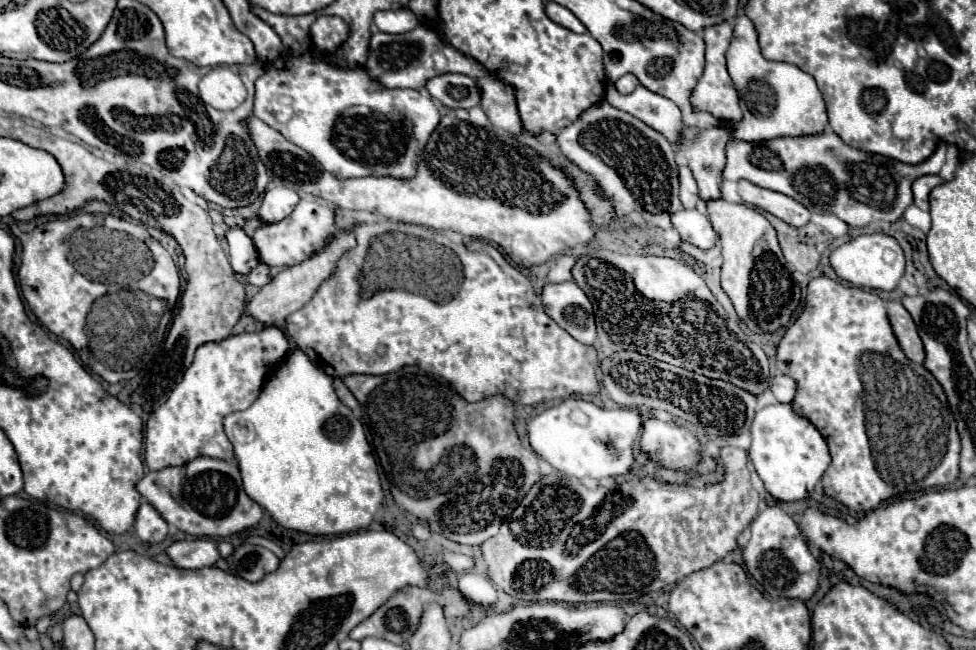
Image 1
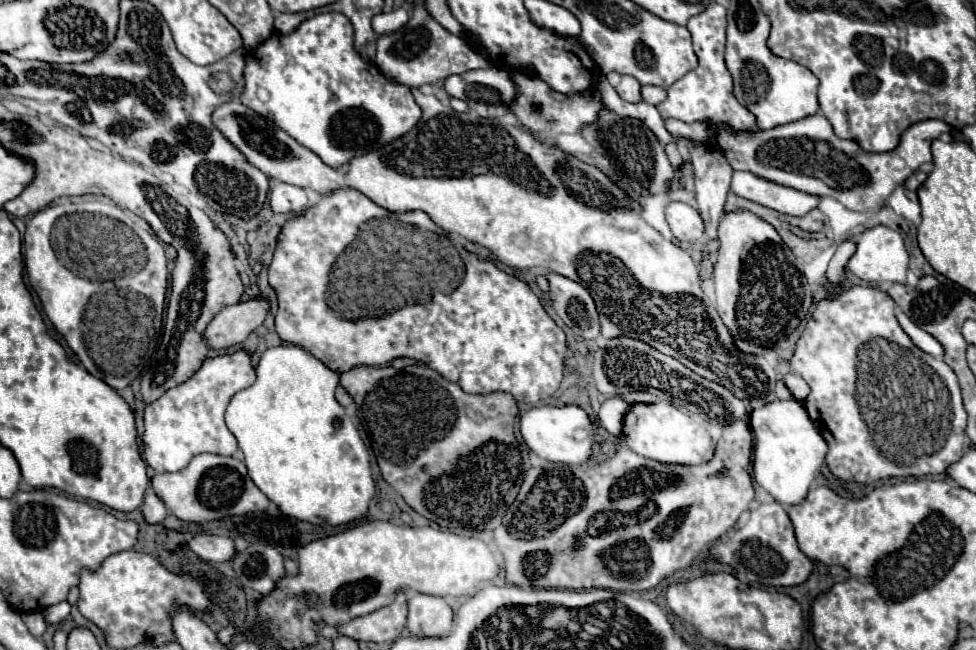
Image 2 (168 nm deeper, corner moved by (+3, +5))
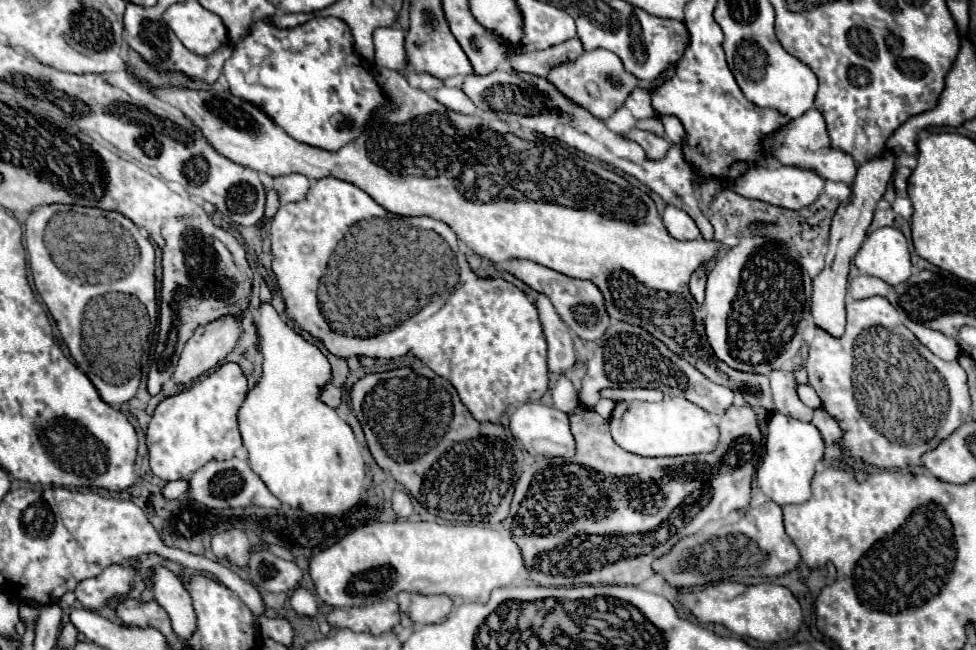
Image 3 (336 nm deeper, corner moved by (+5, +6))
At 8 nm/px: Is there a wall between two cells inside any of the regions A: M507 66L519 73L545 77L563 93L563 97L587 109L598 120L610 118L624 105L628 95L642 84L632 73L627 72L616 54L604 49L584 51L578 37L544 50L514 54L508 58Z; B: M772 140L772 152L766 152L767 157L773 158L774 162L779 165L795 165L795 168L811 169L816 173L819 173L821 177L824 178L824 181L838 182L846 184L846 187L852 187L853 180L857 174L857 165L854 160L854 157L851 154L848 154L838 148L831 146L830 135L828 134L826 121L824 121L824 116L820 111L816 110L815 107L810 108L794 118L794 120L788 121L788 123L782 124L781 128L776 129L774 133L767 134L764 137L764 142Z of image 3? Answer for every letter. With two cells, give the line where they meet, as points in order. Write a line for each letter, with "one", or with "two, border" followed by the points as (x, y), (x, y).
A: two, border (584, 52), (573, 60), (559, 63), (545, 77)
B: one

